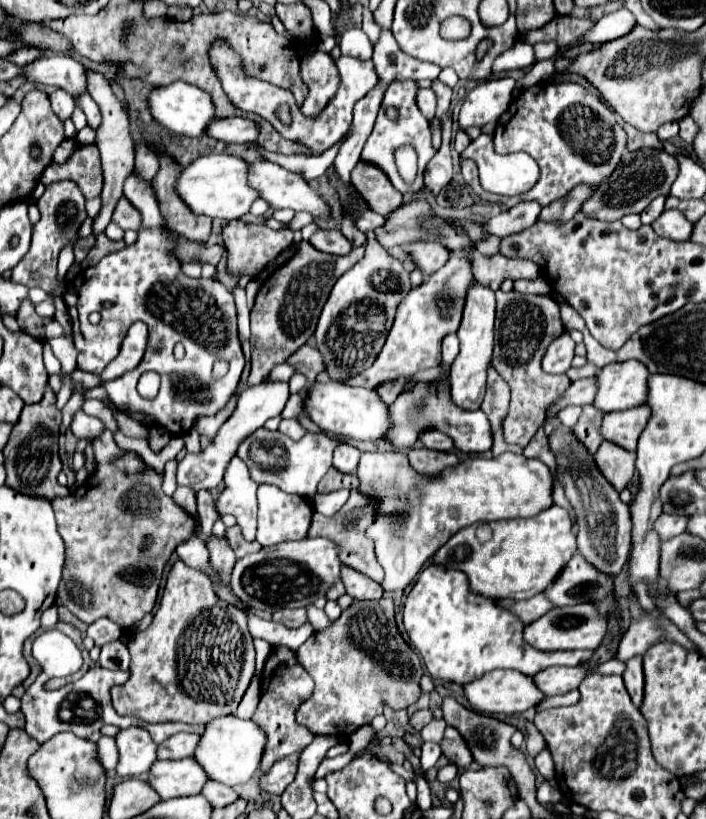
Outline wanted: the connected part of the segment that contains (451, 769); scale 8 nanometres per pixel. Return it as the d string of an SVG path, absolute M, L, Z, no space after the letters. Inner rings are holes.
M445 765L445 767L441 767L441 769L439 769L437 779L439 779L441 783L451 783L457 775L459 775L459 769L457 769L455 765Z

